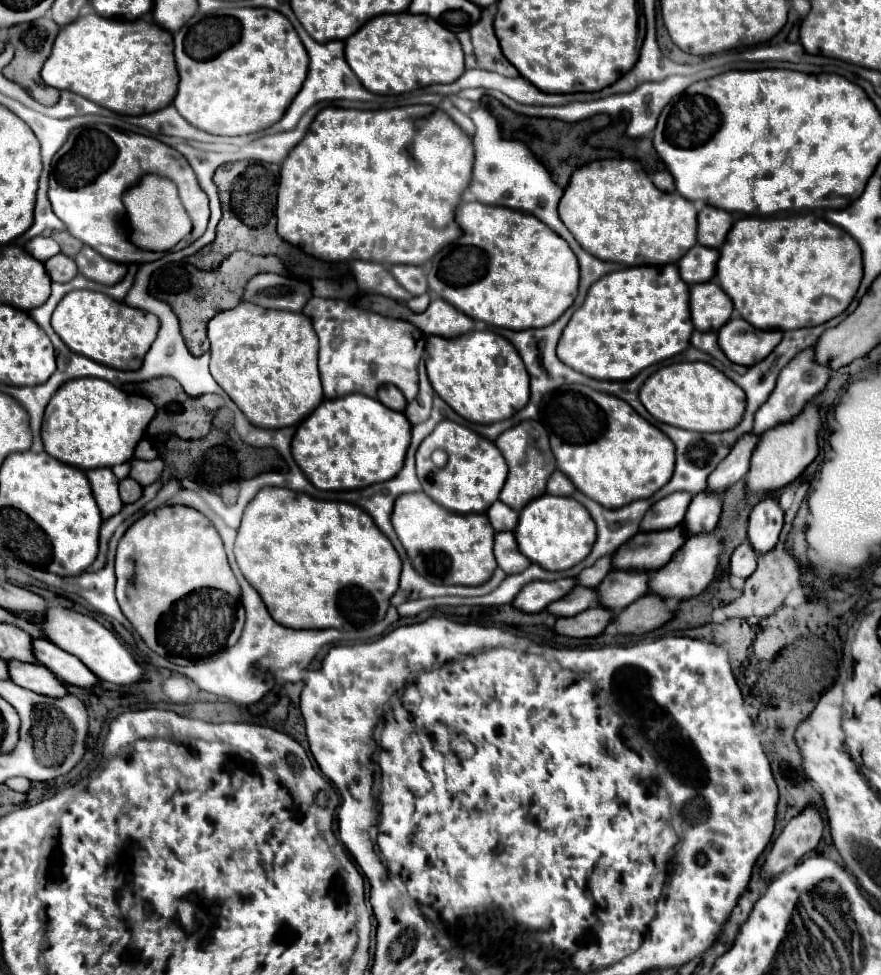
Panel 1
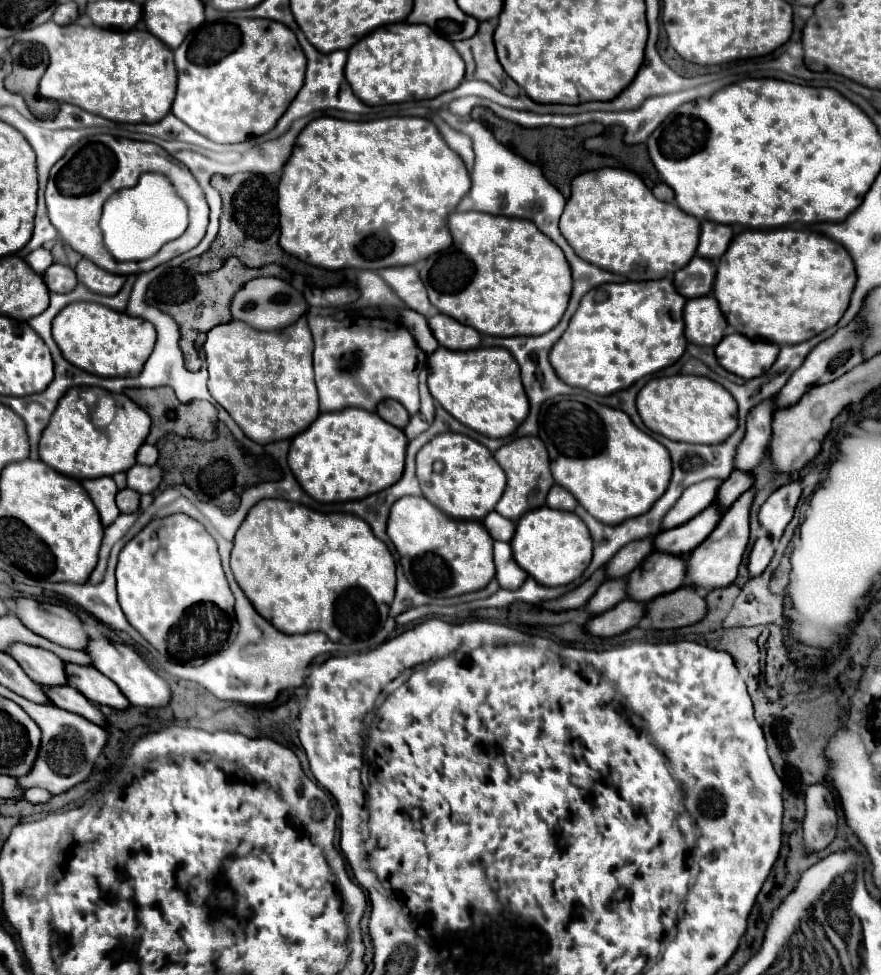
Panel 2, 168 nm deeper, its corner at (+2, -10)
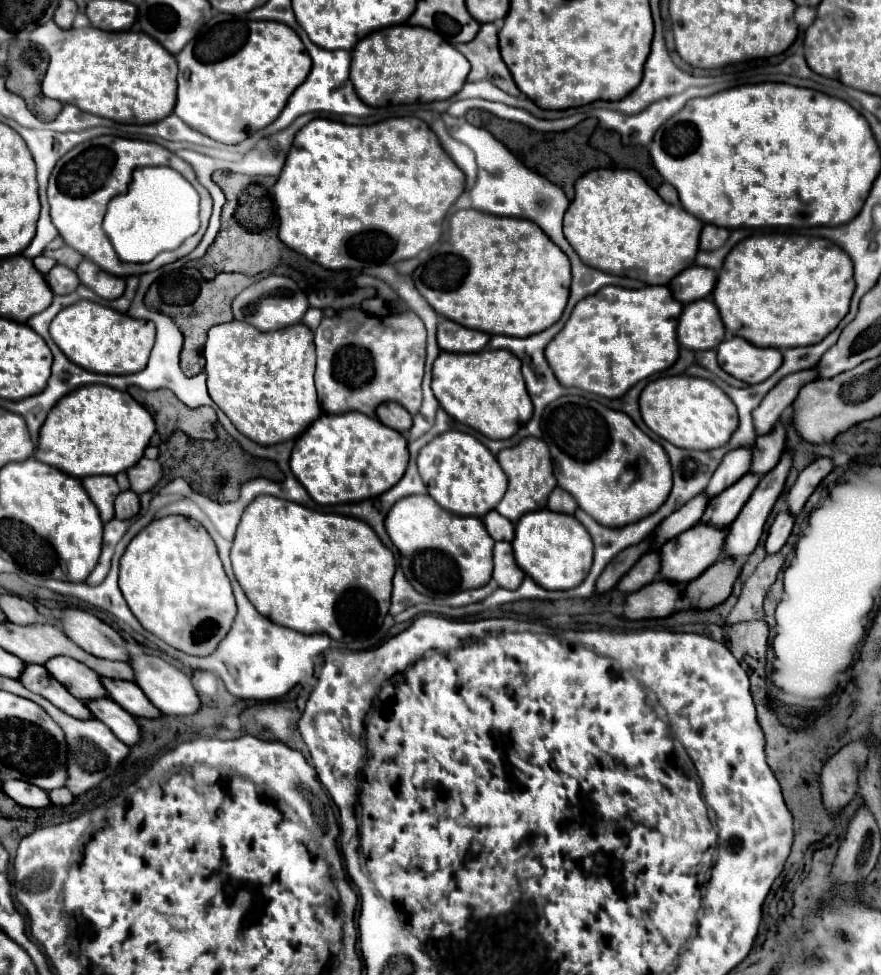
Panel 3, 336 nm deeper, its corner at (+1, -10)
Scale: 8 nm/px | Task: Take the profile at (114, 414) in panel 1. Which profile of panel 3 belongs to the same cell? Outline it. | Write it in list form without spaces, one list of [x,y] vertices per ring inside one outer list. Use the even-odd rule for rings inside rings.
[[[103,384],[81,386],[63,396],[47,414],[47,420],[39,434],[35,458],[75,478],[95,474],[115,476],[143,458],[153,432],[155,422],[151,414],[127,392]]]

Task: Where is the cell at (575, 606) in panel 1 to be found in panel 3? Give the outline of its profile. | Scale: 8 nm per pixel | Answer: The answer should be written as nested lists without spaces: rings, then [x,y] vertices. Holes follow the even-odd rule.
[[[647,552],[647,556],[639,558],[639,564],[635,564],[635,568],[631,568],[631,572],[627,572],[627,576],[623,576],[623,580],[617,584],[617,588],[621,592],[635,592],[639,588],[643,588],[645,584],[651,584],[661,570],[661,554],[659,552]]]

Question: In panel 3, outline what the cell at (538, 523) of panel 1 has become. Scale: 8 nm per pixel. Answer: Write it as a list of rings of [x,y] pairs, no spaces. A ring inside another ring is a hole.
[[[537,510],[525,514],[515,524],[513,552],[519,568],[547,590],[569,590],[583,582],[593,562],[593,542],[589,532],[571,514]]]

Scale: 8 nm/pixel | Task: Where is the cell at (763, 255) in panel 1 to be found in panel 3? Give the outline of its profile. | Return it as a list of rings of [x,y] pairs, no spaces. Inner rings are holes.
[[[755,234],[741,240],[727,254],[713,290],[713,302],[719,308],[725,328],[735,336],[761,348],[793,348],[811,346],[835,330],[849,312],[853,290],[851,258],[831,240],[799,234]]]

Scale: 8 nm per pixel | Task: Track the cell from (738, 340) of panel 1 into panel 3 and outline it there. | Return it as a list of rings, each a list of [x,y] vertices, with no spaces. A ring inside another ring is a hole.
[[[739,338],[721,342],[717,350],[719,350],[719,366],[727,374],[747,384],[759,384],[767,380],[783,362],[781,350],[759,348]]]

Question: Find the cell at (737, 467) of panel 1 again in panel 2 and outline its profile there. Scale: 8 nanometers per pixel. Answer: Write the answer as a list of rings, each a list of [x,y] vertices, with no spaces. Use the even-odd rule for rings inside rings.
[[[772,398],[758,404],[758,408],[752,408],[746,422],[746,436],[740,442],[734,456],[734,470],[750,472],[754,466],[760,464],[772,436],[770,424],[772,424]]]

